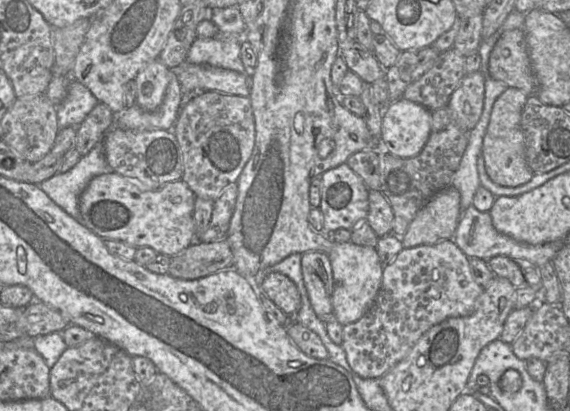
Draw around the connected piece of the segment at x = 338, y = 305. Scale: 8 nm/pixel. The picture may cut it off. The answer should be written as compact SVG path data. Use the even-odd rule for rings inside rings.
M352 242L334 243L328 254L333 274L333 315L342 325L349 325L362 318L373 306L381 288L383 267L375 248Z

